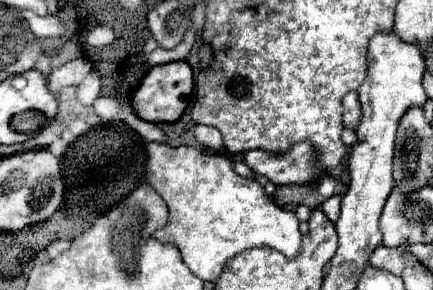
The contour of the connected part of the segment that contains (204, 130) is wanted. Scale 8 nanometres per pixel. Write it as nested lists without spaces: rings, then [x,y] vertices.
[[[197,124],[193,132],[195,132],[195,140],[197,140],[203,148],[209,148],[209,150],[221,150],[223,140],[221,140],[221,134],[219,134],[217,128]]]

